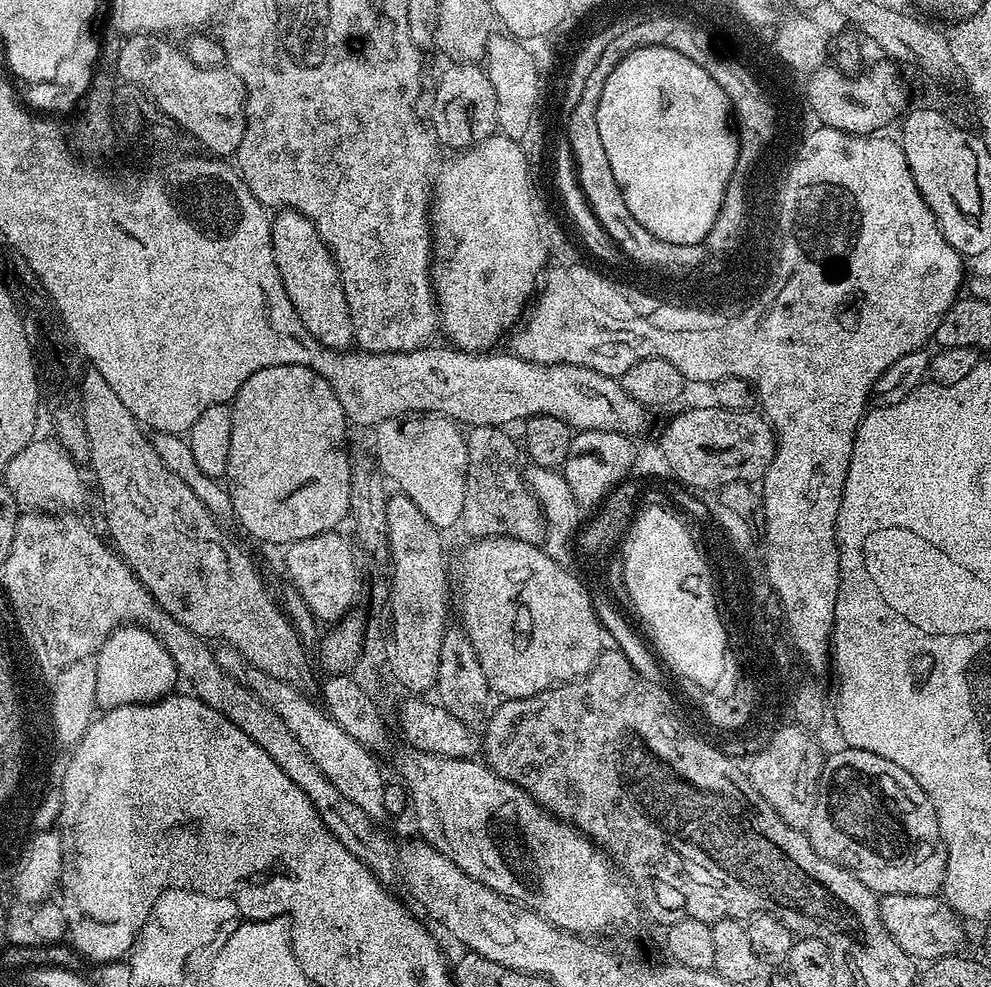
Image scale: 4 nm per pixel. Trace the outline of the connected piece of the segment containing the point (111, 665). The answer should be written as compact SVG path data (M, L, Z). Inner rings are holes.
M121 624L108 635L106 642L94 657L96 665L96 682L110 684L110 694L96 692L96 698L122 698L128 704L151 704L173 691L172 676L176 663L174 658L162 646L162 642L148 628L139 624ZM116 686L120 686L116 690Z

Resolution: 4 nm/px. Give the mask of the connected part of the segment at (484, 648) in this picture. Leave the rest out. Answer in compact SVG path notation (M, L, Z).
M489 536L477 539L460 556L460 565L455 565L454 576L460 579L460 620L464 633L470 638L474 650L478 654L478 662L482 662L482 674L486 674L486 682L493 693L496 692L500 698L509 700L524 700L527 696L533 696L539 692L545 692L551 688L557 688L560 684L569 684L572 680L579 680L586 675L593 665L593 656L596 655L596 648L600 647L600 635L597 632L597 619L593 619L593 607L588 606L588 599L581 591L578 584L581 577L564 569L565 565L558 560L552 560L544 552L543 547L527 544L514 538L505 536Z

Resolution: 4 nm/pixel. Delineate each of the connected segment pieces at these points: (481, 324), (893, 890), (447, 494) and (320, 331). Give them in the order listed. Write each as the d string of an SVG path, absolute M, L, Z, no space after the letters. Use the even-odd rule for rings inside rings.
M497 134L481 144L449 155L452 157L439 165L434 180L434 199L430 205L434 241L432 287L440 310L442 332L452 339L449 341L455 347L465 352L495 349L499 345L496 343L521 323L543 277L541 240L532 221L527 173L508 170L512 158L525 158L527 154L521 141Z
M844 746L829 756L826 762L806 835L810 846L814 846L822 858L842 866L847 872L853 872L872 892L885 896L934 896L944 887L946 862L950 855L938 830L938 814L930 798L922 786L918 786L918 782L902 770L902 766L894 766L894 762L882 758L882 754L870 754L870 750ZM926 836L932 842L930 848L922 848Z
M420 414L409 418L382 420L375 427L375 461L379 467L386 464L404 466L404 474L410 480L422 480L418 503L423 514L441 530L456 526L465 508L465 494L468 490L468 443L465 433L455 421L439 414Z
M277 211L272 220L272 249L284 289L290 294L290 300L302 318L302 326L306 326L306 330L310 330L312 337L324 348L351 349L354 329L348 299L340 281L340 268L310 218L301 212Z

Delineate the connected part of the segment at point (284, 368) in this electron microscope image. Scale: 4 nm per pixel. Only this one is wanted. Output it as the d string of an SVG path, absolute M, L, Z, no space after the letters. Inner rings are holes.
M283 364L282 366L266 366L266 370L258 370L242 382L238 394L230 405L232 410L232 426L230 428L230 462L226 473L226 480L232 483L232 512L236 520L256 540L265 540L268 544L281 544L287 546L298 542L302 538L314 538L323 532L339 529L340 523L349 519L350 494L352 482L353 461L348 460L348 428L350 421L344 415L344 407L322 374L306 366Z

